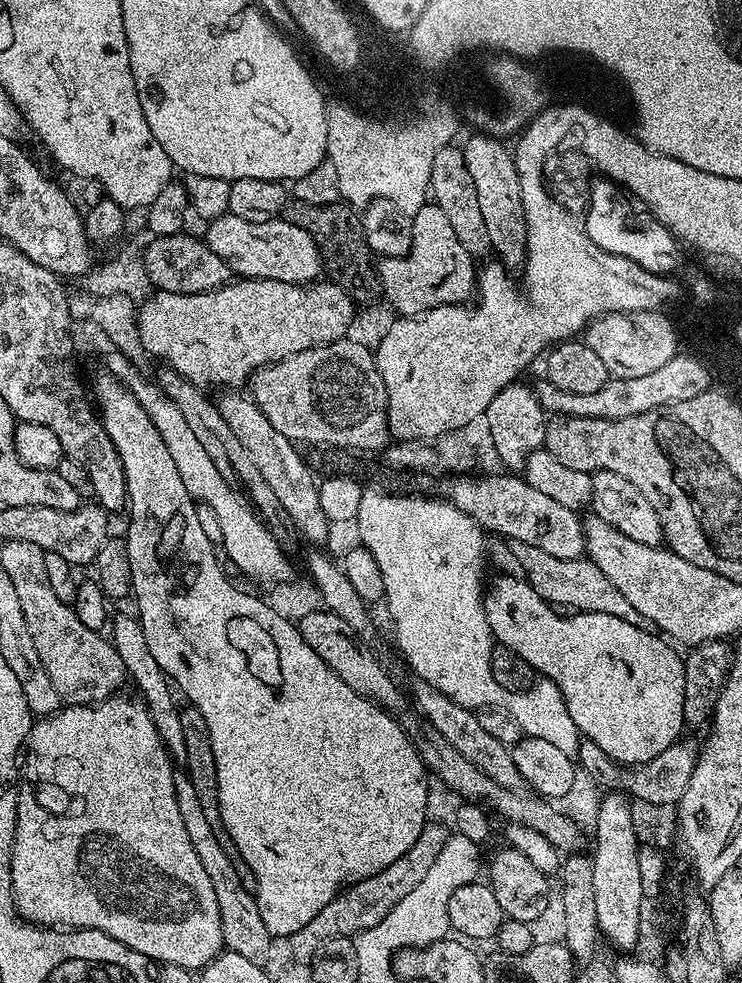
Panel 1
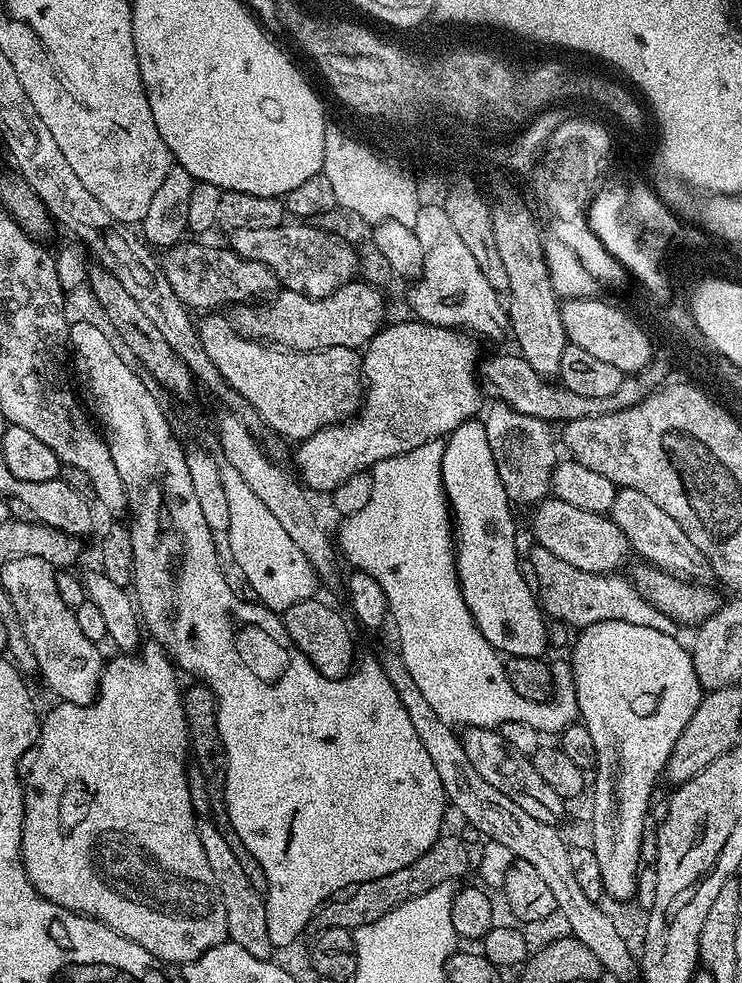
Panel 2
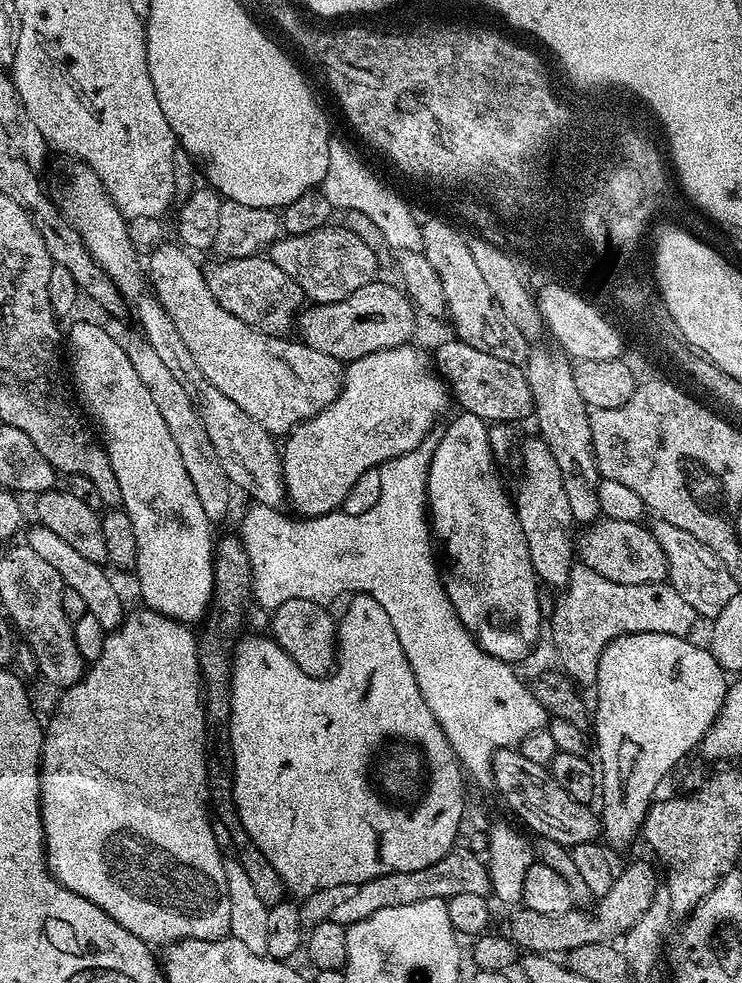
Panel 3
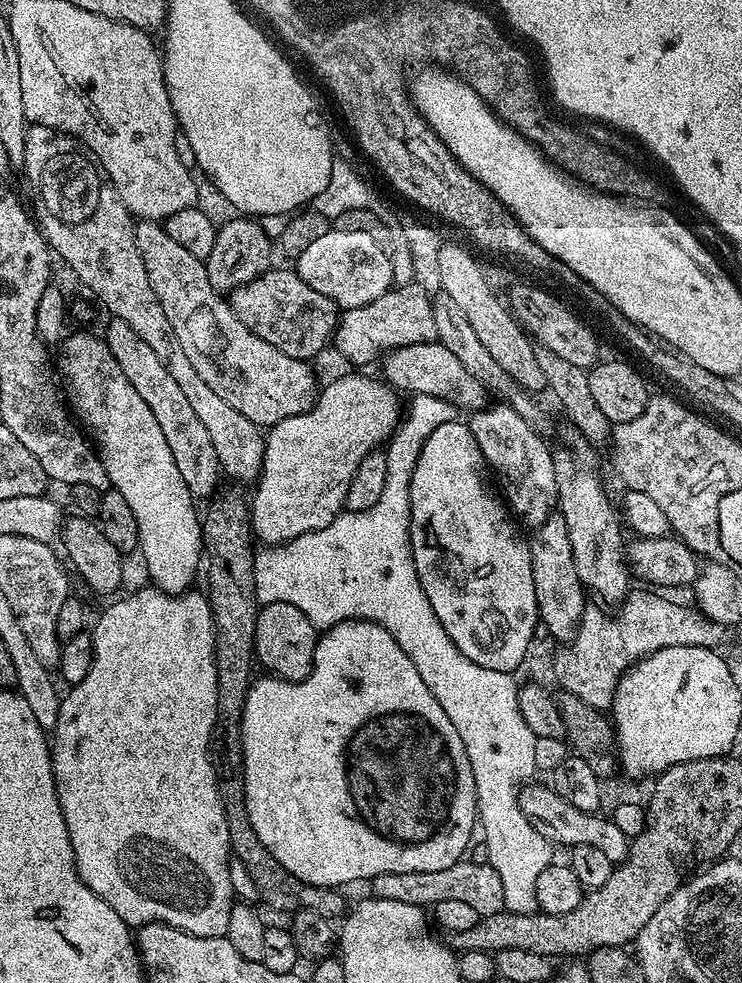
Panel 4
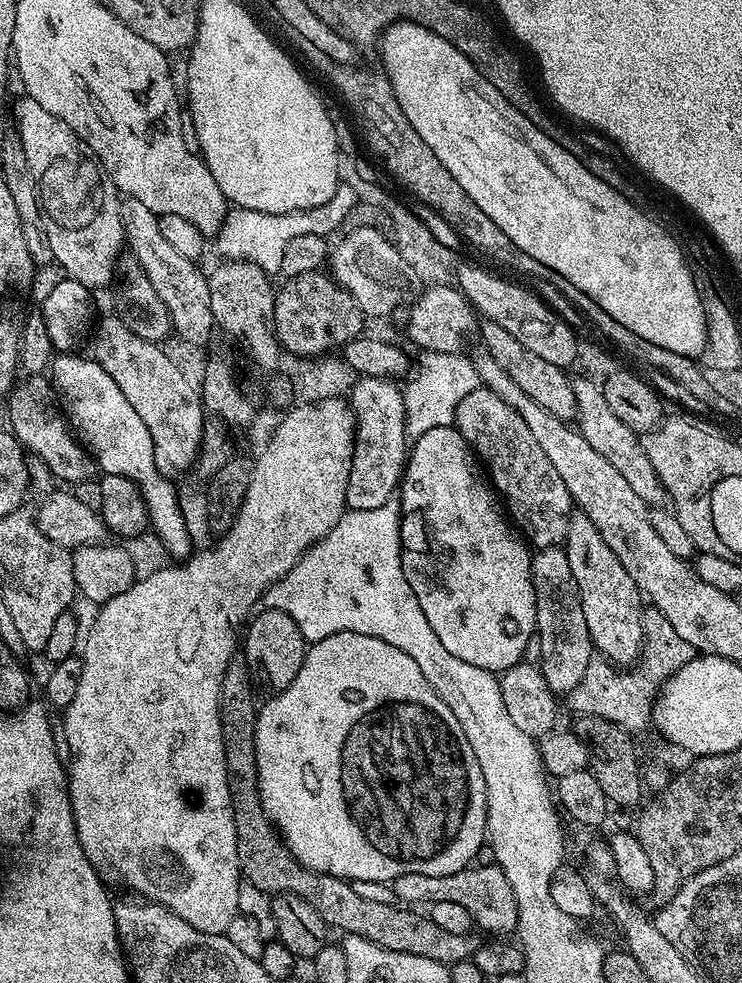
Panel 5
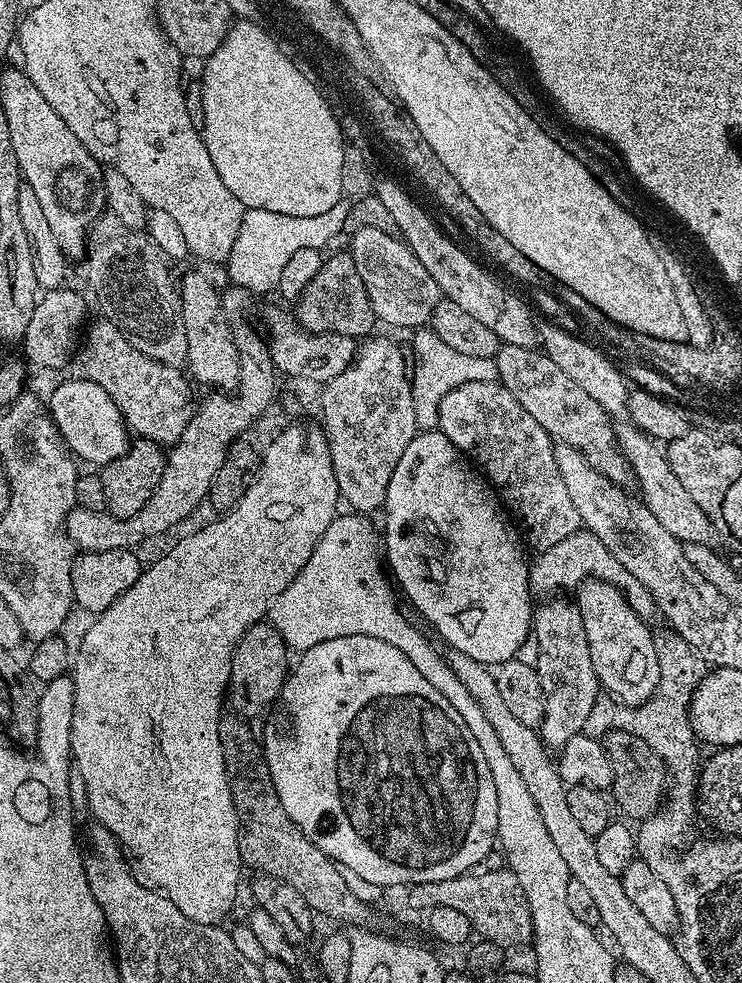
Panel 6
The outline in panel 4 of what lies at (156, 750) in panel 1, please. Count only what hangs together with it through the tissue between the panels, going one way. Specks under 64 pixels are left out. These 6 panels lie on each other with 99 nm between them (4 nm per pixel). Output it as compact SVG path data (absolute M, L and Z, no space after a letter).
M155 586L140 588L121 600L116 600L90 628L92 661L90 671L82 682L71 685L61 699L56 729L50 734L52 773L58 790L58 802L66 818L70 846L74 850L76 872L80 881L98 894L130 926L169 924L183 932L202 938L227 937L230 910L234 895L230 882L228 861L233 855L226 810L220 797L218 768L212 764L212 731L218 728L218 674L216 673L216 627L212 606L203 591L189 590L179 594L161 592Z

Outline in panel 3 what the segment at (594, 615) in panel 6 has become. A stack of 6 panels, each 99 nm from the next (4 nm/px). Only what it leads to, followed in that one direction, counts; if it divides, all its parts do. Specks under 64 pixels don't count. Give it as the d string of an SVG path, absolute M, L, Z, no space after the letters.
M533 347L528 353L526 371L528 373L528 385L532 395L532 410L539 439L546 442L550 454L554 456L554 462L558 464L558 471L562 474L562 486L566 486L566 498L570 502L570 514L577 525L588 526L601 515L600 511L600 482L601 475L596 469L596 459L592 453L592 439L590 428L588 404L578 394L578 386L574 386L572 377L573 361L559 350L551 352L548 348Z

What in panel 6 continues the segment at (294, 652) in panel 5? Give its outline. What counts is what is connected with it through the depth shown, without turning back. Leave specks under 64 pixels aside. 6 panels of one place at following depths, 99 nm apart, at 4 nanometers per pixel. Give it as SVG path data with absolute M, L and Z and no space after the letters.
M271 623L255 624L246 630L246 634L242 634L232 655L226 693L227 703L235 715L241 718L260 715L263 717L275 705L290 671L288 655L290 655L288 645L281 638L278 629L273 628Z

